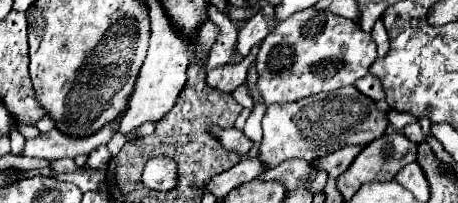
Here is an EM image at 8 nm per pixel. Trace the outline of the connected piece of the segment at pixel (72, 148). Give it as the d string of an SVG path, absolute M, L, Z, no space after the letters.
M107 124L101 128L101 132L89 136L89 138L69 138L57 130L51 130L47 134L39 134L37 138L25 140L25 146L21 150L21 156L35 156L45 160L57 160L57 158L75 158L79 154L89 154L93 148L107 144L113 136L113 124Z

